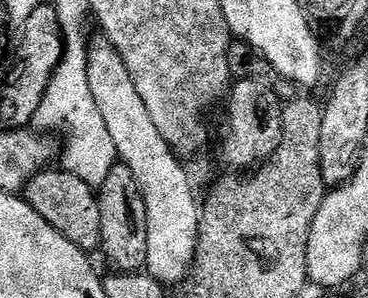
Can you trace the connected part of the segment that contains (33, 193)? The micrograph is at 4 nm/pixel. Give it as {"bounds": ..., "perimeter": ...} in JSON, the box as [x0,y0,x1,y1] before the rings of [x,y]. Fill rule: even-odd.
{"bounds":[26,168,102,251],"perimeter":[[[45,168],[40,174],[28,181],[26,200],[59,234],[66,236],[79,250],[99,251],[102,242],[102,212],[97,191],[86,180],[67,174],[63,168]]]}

